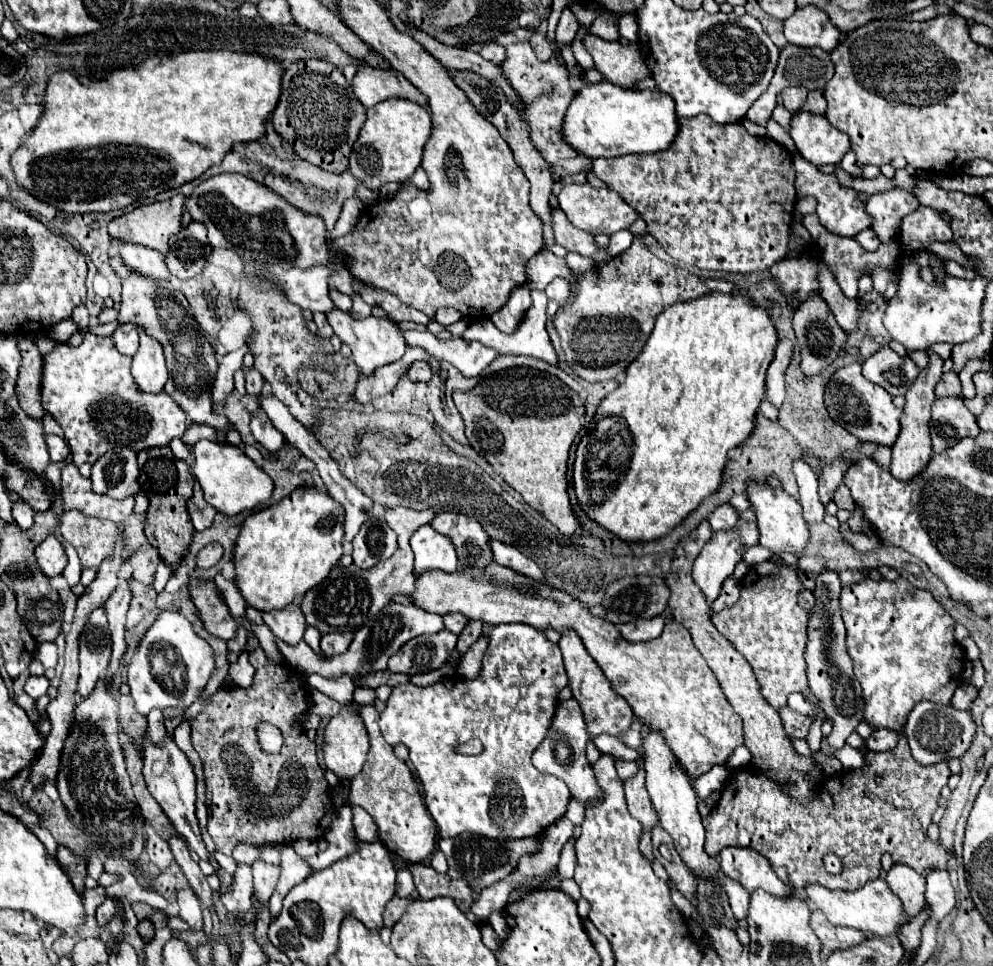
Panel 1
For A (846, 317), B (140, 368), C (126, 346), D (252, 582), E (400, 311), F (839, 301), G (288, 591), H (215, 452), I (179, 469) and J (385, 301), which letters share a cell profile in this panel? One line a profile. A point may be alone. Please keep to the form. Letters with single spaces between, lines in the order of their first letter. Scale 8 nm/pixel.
A F
B
C
D G
E J
H
I

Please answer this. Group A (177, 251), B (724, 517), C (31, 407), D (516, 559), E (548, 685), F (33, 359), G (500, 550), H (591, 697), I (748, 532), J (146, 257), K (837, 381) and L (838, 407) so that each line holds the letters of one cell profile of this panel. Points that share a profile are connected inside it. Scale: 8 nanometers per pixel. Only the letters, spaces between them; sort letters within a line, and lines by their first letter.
A
B
C F
D G
E
H
I
J
K L

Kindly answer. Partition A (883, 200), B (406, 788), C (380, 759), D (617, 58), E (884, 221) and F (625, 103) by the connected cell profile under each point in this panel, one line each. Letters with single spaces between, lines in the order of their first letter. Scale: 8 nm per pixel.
A E
B C
D
F

